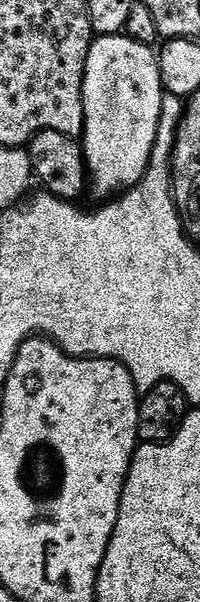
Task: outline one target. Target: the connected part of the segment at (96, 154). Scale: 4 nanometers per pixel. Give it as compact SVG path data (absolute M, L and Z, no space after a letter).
M125 33L120 35L104 35L95 38L90 44L90 52L86 58L86 72L82 86L82 134L80 142L82 155L86 159L88 183L102 201L109 200L123 191L129 191L144 177L148 169L148 161L152 157L152 149L156 141L156 133L160 125L162 110L160 101L164 92L162 78L158 68L158 57L154 47L145 47L132 41Z

